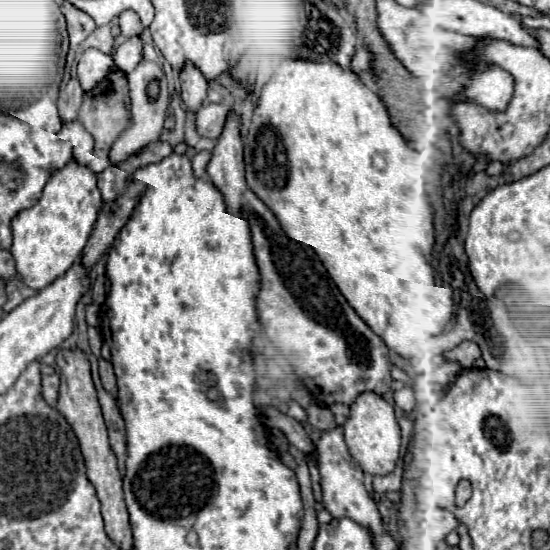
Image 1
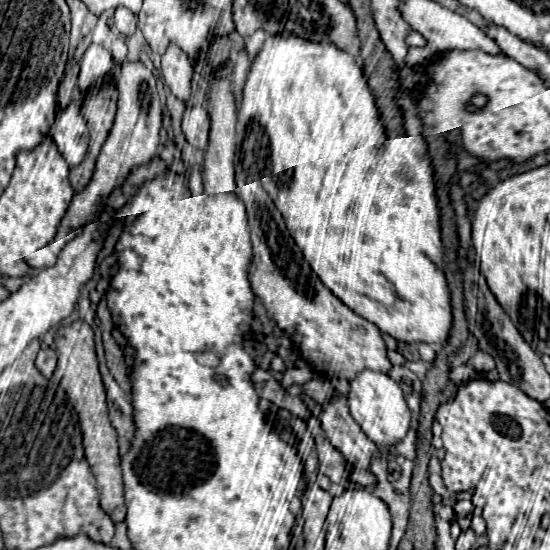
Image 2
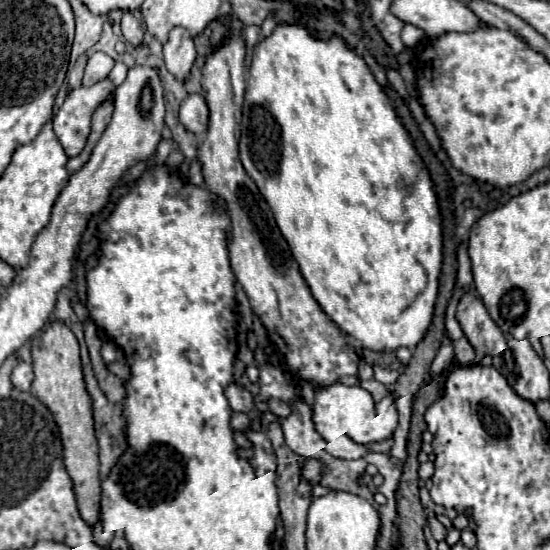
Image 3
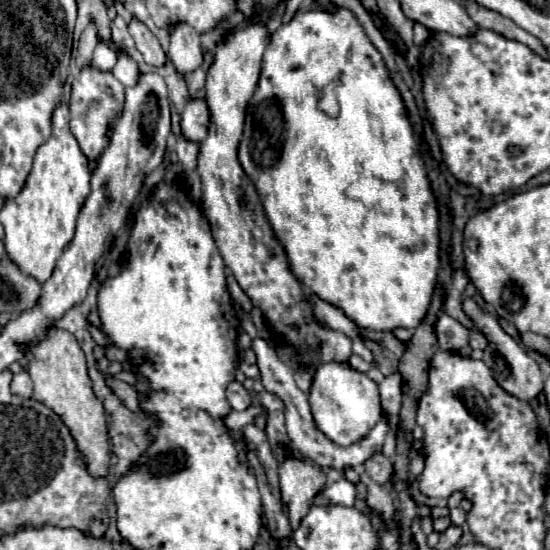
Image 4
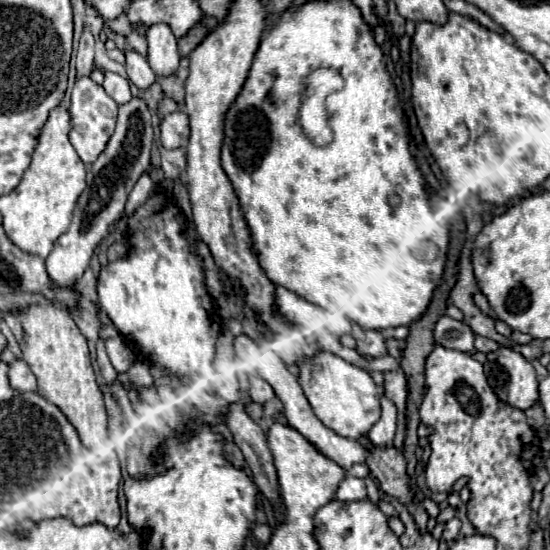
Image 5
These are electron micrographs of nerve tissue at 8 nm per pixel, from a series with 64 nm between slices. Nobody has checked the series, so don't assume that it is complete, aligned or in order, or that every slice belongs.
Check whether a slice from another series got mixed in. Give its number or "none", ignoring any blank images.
none

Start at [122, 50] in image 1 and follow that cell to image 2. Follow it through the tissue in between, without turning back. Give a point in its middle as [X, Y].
[120, 51]

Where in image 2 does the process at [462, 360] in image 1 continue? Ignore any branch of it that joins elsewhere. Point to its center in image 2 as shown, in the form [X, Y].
[482, 362]

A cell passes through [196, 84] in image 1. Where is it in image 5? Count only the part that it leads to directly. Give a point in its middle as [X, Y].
[164, 52]

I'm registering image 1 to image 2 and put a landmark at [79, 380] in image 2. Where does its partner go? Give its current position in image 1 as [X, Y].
[79, 404]

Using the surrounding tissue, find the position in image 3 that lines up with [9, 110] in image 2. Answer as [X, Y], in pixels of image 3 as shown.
[7, 111]

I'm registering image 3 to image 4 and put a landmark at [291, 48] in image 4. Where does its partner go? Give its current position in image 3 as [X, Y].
[275, 50]

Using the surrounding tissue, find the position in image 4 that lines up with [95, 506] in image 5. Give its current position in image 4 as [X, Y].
[83, 507]

